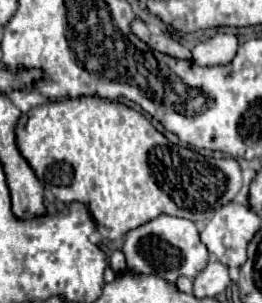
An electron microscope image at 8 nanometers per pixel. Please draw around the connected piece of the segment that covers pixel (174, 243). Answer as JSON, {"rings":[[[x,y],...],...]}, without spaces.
{"rings":[[[160,215],[148,223],[132,229],[126,235],[122,253],[126,255],[130,273],[156,275],[170,283],[174,283],[180,275],[190,277],[190,279],[196,277],[208,263],[208,249],[200,241],[196,225],[192,221],[180,219],[180,217],[170,217],[170,215]]]}

